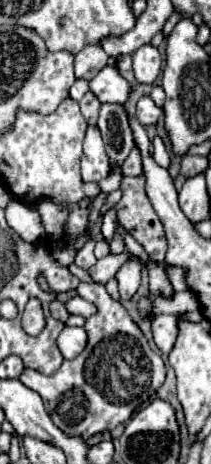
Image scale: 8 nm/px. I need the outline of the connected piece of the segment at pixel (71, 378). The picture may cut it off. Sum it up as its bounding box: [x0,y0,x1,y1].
[20,282,166,440]

